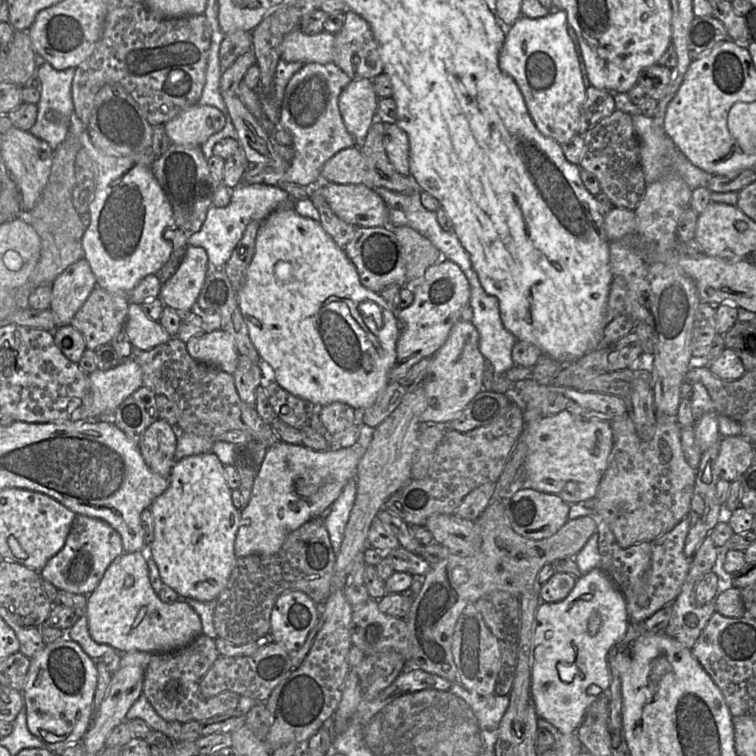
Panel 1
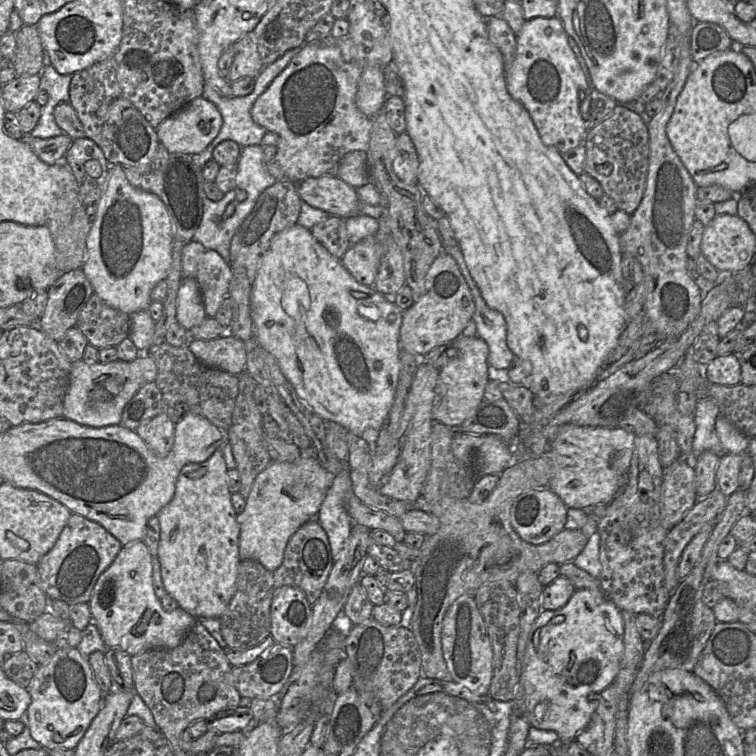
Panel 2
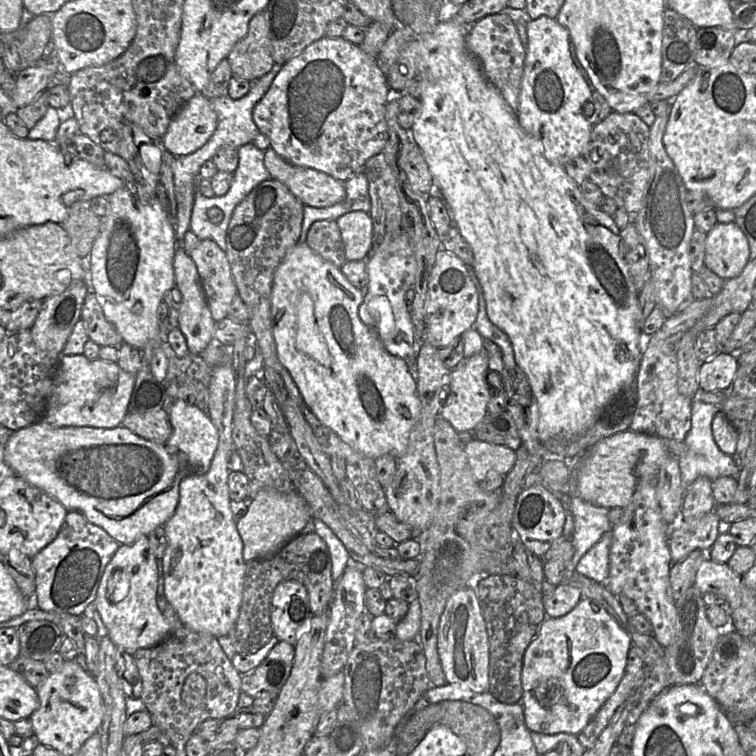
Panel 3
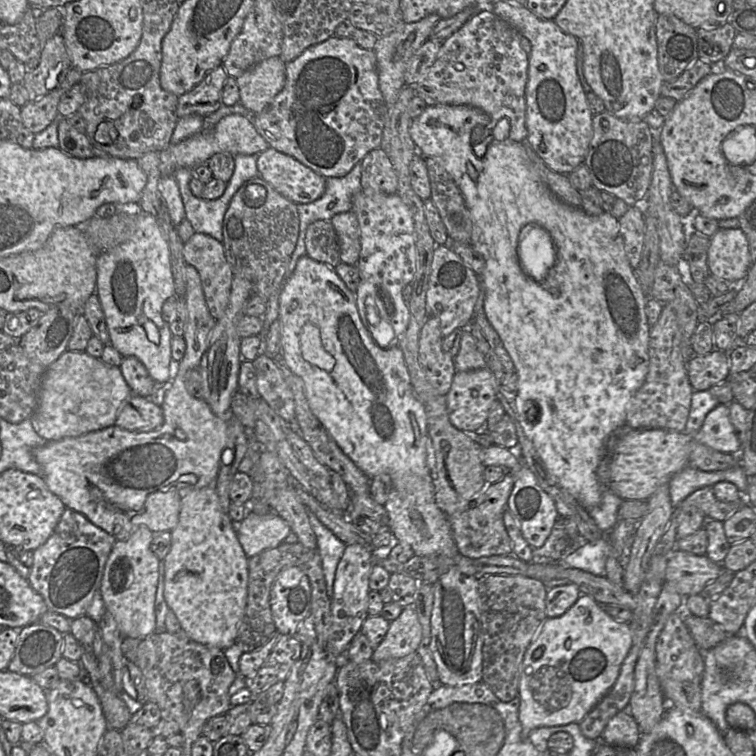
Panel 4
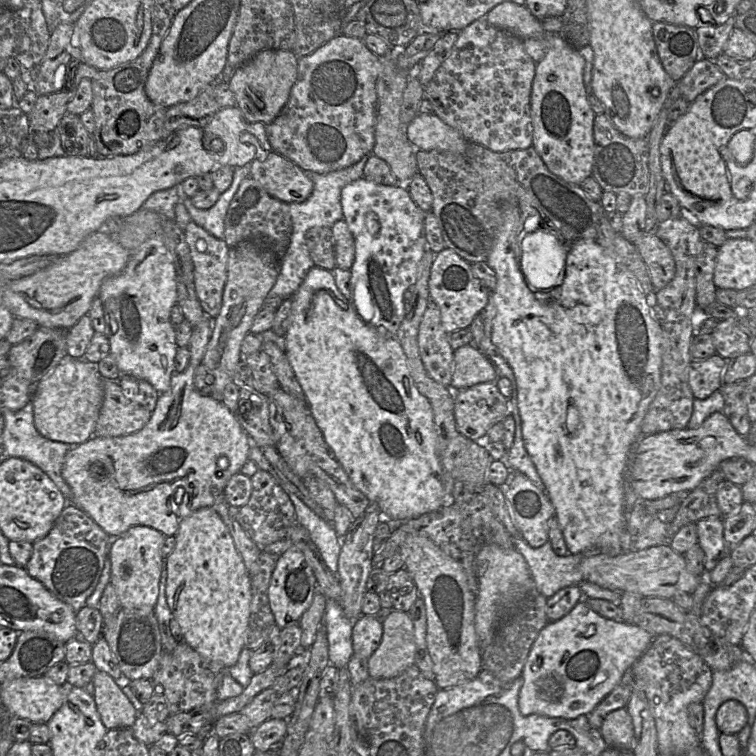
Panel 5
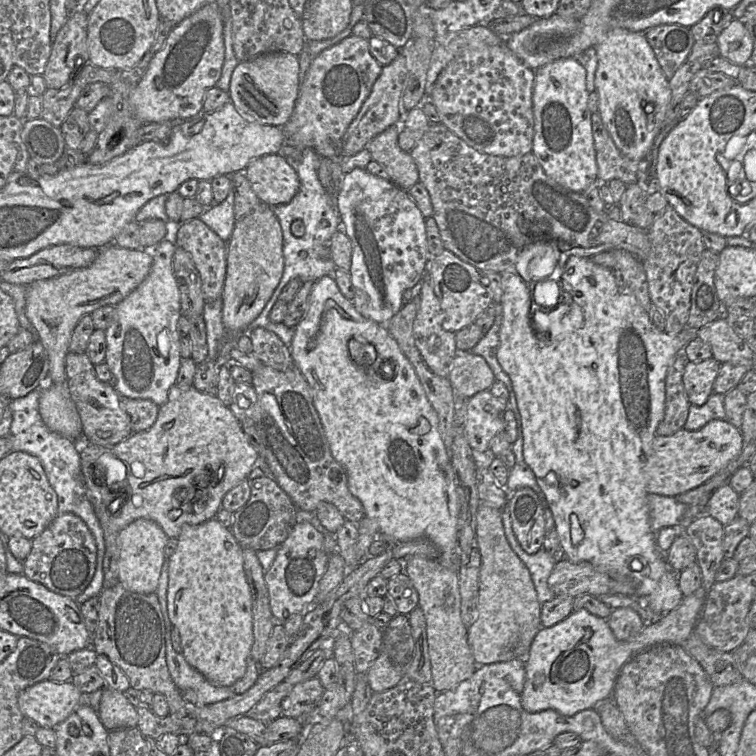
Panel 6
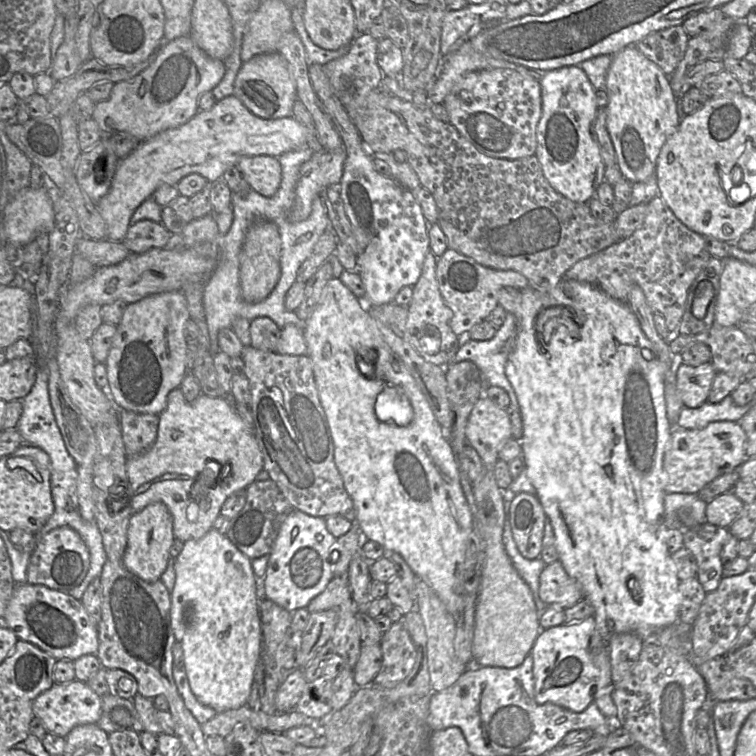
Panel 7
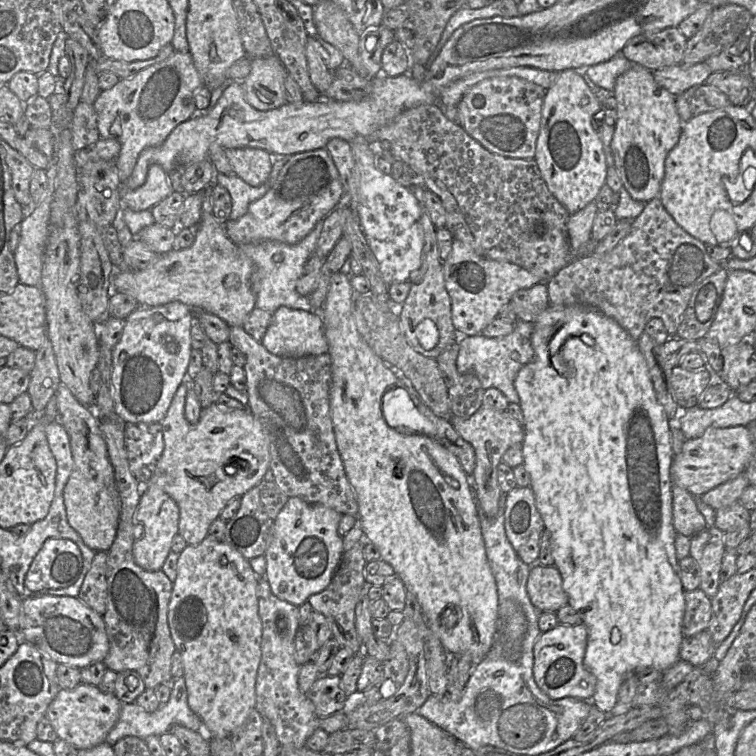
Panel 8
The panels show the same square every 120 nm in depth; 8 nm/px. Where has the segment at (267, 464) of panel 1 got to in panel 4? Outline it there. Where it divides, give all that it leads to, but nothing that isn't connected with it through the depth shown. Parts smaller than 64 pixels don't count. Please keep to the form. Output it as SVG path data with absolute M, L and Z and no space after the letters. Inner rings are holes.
M247 512L244 519L235 524L238 540L248 558L264 550L277 547L292 532L286 521L274 512L265 515Z

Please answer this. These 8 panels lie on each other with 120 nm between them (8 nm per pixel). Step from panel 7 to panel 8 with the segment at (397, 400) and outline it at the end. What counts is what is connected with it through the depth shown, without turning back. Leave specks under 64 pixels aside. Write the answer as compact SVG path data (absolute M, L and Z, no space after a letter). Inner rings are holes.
M393 387L382 398L382 414L386 423L396 429L416 431L420 426L421 414L409 393L402 387Z

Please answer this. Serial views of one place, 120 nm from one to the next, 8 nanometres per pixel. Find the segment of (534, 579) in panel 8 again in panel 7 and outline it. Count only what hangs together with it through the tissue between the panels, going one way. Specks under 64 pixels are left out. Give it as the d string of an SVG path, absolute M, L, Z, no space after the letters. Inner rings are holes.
M558 560L543 568L539 577L539 596L547 606L563 609L584 598L580 583L568 575Z

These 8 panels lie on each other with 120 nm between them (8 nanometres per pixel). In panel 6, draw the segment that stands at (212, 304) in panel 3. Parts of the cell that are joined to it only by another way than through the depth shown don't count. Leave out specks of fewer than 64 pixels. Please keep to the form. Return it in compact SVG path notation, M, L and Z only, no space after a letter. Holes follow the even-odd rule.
M200 218L173 225L176 246L191 256L200 274L205 302L222 298L227 271L227 242Z

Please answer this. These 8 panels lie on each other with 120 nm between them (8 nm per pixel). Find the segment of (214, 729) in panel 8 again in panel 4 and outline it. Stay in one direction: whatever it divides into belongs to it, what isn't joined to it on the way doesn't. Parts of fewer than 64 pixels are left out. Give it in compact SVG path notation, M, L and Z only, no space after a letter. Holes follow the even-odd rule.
M216 481L194 489L181 499L179 521L171 533L171 548L165 561L164 598L185 633L195 642L225 650L236 643L239 624L248 598L248 557L236 533L236 524L222 510Z

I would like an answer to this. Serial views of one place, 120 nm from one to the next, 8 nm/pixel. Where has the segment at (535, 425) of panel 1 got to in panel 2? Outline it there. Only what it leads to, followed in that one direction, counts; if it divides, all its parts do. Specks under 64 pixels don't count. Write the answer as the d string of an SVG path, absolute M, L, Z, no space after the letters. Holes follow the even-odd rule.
M566 424L551 445L549 457L555 465L555 476L549 489L557 494L568 508L589 508L609 504L625 486L634 451L636 435L617 427L592 427Z

